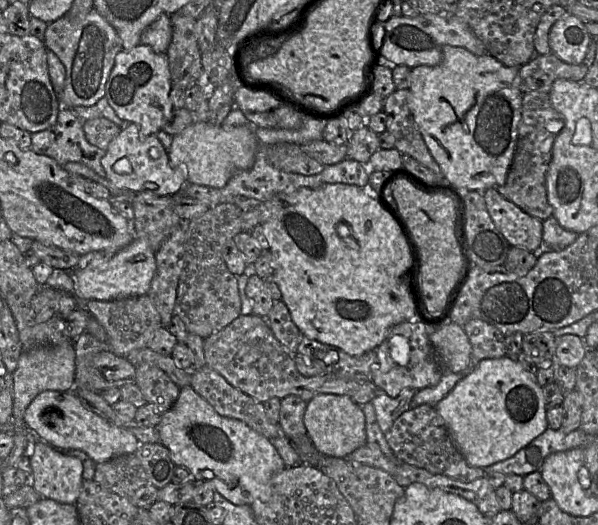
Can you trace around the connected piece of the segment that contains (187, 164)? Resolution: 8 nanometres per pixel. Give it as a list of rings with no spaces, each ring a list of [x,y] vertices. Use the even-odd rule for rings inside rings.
[[[193,122],[174,136],[168,156],[171,165],[183,168],[188,184],[223,188],[238,171],[250,169],[255,161],[259,141],[251,124],[224,127],[210,122]]]

